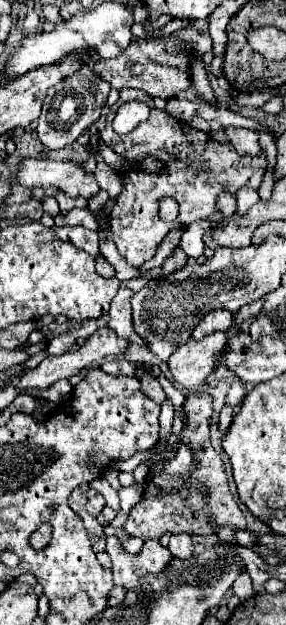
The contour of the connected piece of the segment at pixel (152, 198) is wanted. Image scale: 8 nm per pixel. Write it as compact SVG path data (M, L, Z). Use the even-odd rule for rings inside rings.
M120 90L120 98L110 108L110 114L106 118L106 128L100 132L100 138L124 158L138 160L142 156L154 156L164 162L164 170L158 174L146 174L140 170L120 174L124 188L118 195L118 202L112 208L112 240L120 256L130 266L136 268L140 268L156 254L158 244L170 230L178 226L188 226L200 218L208 218L210 214L214 214L216 198L220 192L228 190L236 194L236 190L242 186L258 190L266 170L264 154L254 158L240 156L230 144L220 144L212 140L208 134L194 130L180 120L174 120L172 116L168 116L166 110L154 108L152 98L148 98L146 92L140 90ZM130 100L146 102L150 106L150 116L144 122L140 122L132 132L120 136L112 130L112 120L116 116L116 110ZM162 196L172 196L180 206L180 214L174 222L164 222L158 214Z

